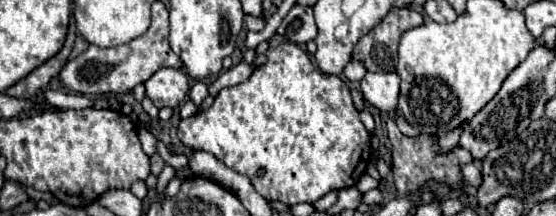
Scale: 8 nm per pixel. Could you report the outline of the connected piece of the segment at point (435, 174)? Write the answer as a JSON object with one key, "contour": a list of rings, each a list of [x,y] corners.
{"contour":[[[393,119],[387,121],[387,131],[389,131],[389,141],[391,141],[395,187],[401,195],[417,193],[429,181],[437,181],[437,183],[447,185],[447,187],[459,187],[459,183],[463,181],[461,167],[473,161],[473,157],[467,149],[461,149],[461,145],[455,145],[449,153],[439,153],[437,137],[431,137],[431,135],[425,135],[425,133],[421,133],[417,137],[407,137],[397,129]]]}

